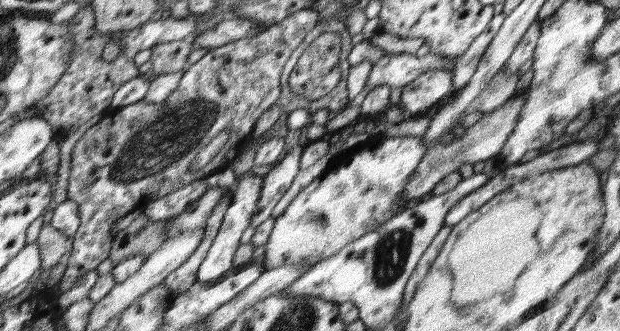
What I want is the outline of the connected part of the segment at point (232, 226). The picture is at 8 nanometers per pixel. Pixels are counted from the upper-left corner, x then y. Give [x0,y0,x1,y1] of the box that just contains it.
[197,171,264,286]

